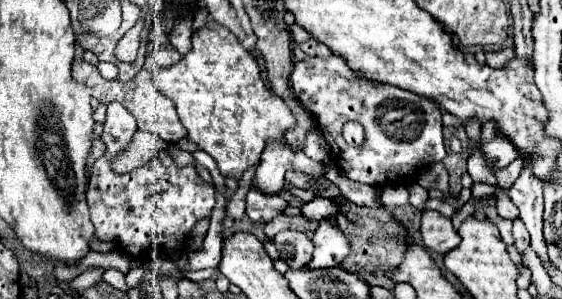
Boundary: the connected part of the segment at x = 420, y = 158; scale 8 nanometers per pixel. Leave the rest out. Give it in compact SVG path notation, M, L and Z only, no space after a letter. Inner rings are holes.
M328 56L328 58L306 58L302 62L294 64L294 70L290 74L292 90L296 98L300 98L302 106L310 110L330 146L330 156L332 162L350 178L362 184L370 186L388 186L388 184L400 184L400 186L410 186L422 170L426 170L430 164L440 162L446 156L446 146L442 138L442 116L440 108L434 100L428 100L424 96L418 96L414 92L402 90L398 86L374 82L374 80L364 80L356 76L356 72L344 62L342 56ZM348 122L360 122L366 130L366 144L364 146L348 146L342 138L342 126Z

